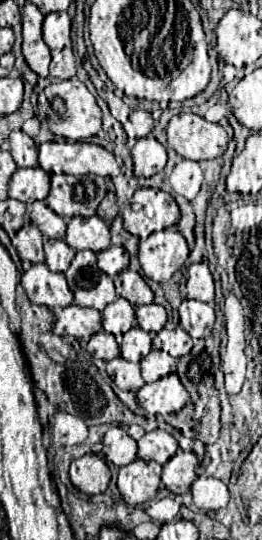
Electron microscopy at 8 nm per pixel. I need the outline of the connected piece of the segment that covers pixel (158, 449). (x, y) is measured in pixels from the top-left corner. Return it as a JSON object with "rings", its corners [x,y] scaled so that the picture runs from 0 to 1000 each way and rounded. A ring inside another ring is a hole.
{"rings":[[[592,794],[553,802],[523,817],[523,826],[523,843],[534,850],[546,850],[546,854],[599,854],[607,861],[637,857],[683,828],[676,817],[622,794]]]}

